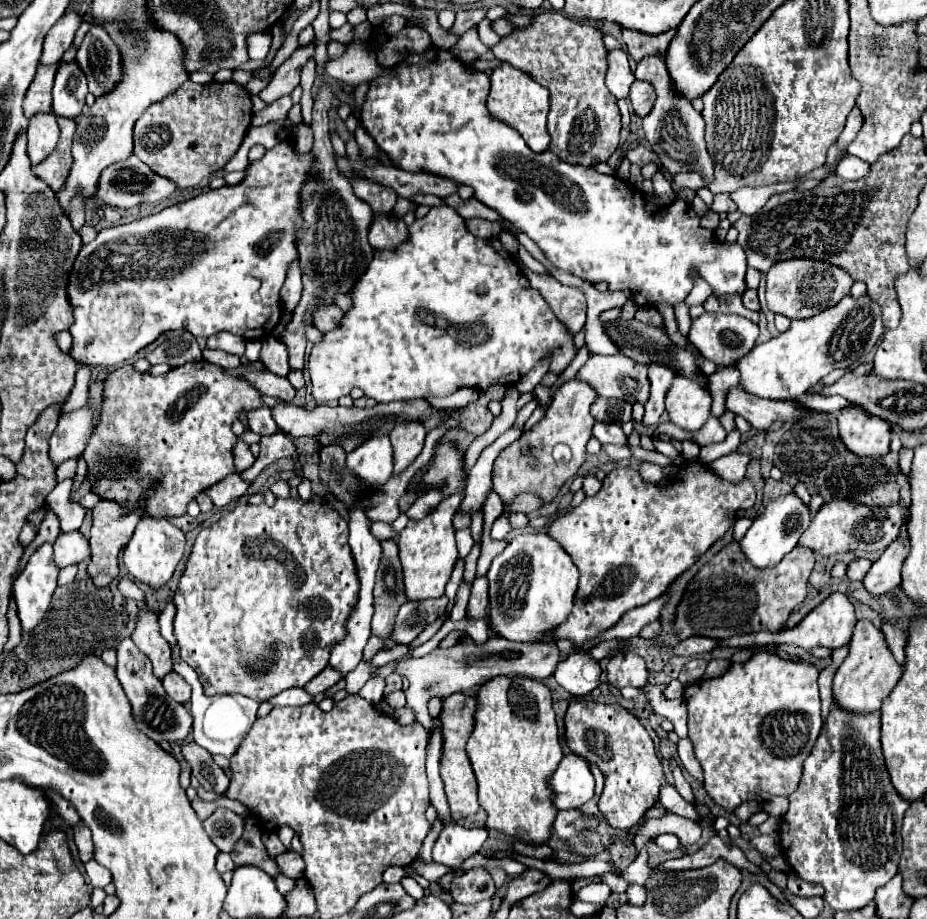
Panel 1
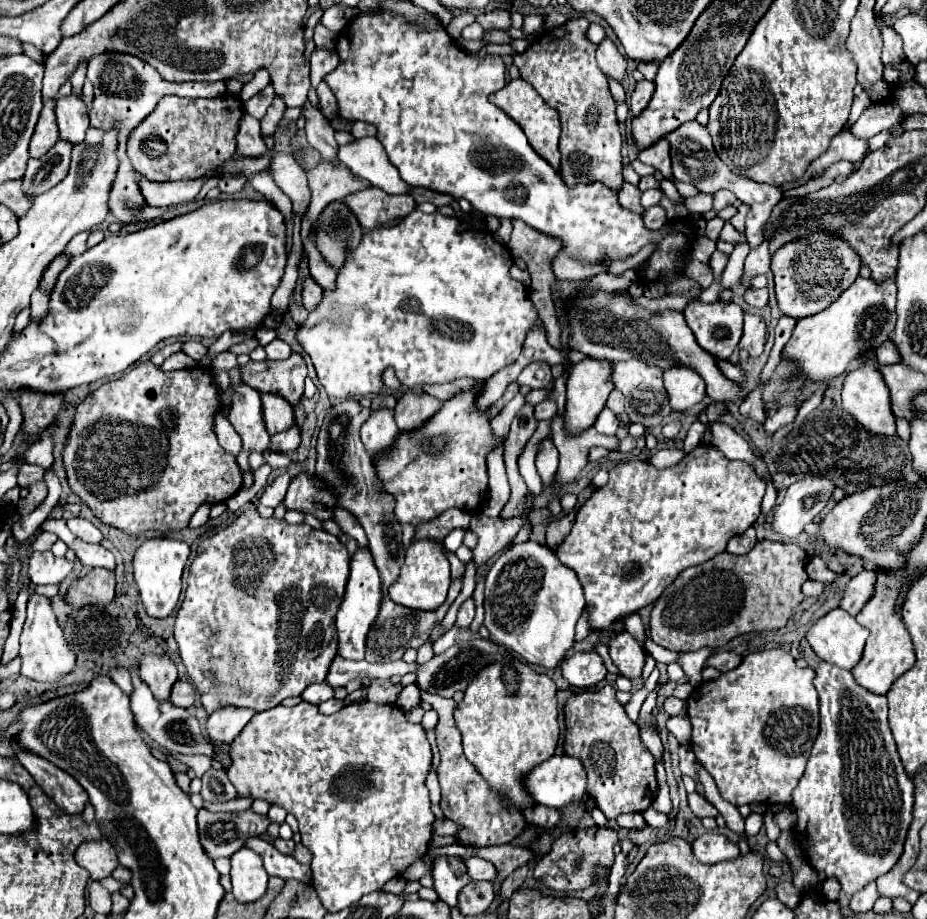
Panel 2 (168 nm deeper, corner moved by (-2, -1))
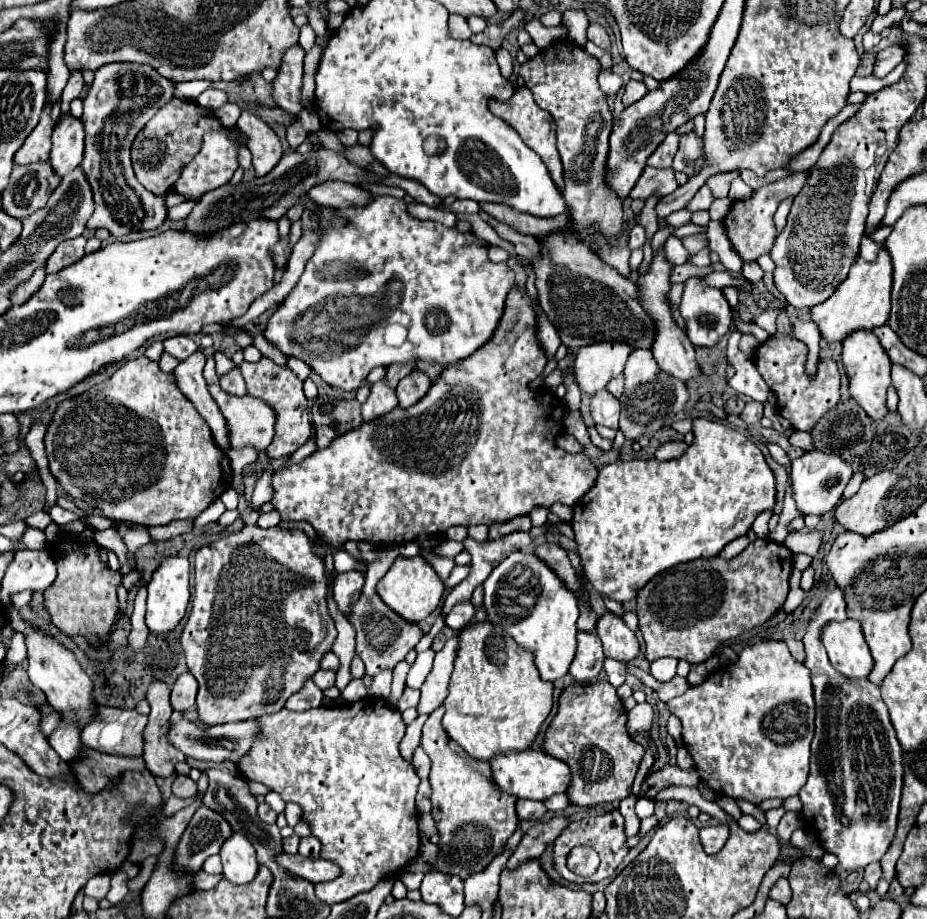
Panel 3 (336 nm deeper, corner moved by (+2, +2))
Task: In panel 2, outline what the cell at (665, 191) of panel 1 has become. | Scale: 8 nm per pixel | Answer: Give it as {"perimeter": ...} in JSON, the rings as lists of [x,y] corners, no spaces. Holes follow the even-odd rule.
{"perimeter":[[[645,190],[643,196],[641,196],[641,206],[643,208],[651,208],[651,206],[657,206],[659,200],[661,200],[661,190]]]}

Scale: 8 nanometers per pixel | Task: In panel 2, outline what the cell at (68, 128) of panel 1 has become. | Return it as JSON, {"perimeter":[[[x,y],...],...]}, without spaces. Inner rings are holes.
{"perimeter":[[[59,140],[45,156],[27,162],[27,170],[23,176],[23,192],[31,196],[31,200],[53,186],[57,186],[69,172],[71,162],[71,144]]]}

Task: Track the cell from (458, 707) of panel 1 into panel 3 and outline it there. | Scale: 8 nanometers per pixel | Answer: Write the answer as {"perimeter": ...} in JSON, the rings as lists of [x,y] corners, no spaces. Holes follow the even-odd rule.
{"perimeter":[[[441,707],[429,715],[427,723],[423,725],[421,737],[421,747],[433,763],[429,775],[429,783],[433,787],[431,815],[441,835],[441,853],[435,863],[427,863],[417,857],[417,861],[413,861],[407,869],[413,873],[427,873],[431,867],[437,867],[443,873],[459,875],[461,879],[465,879],[471,873],[483,871],[493,861],[503,843],[515,833],[519,825],[519,817],[515,811],[517,797],[503,793],[491,777],[491,767],[475,761],[473,757],[467,757],[467,753],[463,753],[463,749],[459,749],[459,745],[451,737],[447,737],[441,725],[443,713],[445,709]]]}

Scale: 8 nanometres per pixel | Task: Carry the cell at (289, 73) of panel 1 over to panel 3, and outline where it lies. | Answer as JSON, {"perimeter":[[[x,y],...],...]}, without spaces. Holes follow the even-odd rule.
{"perimeter":[[[241,113],[237,125],[239,125],[241,133],[247,137],[247,147],[253,153],[255,175],[259,175],[259,177],[267,175],[279,163],[279,159],[283,155],[279,137],[265,121],[261,121],[259,117],[255,117],[251,113]]]}

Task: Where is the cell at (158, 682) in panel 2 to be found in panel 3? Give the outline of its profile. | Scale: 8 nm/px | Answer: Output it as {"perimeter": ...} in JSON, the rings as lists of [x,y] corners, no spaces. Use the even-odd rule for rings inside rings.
{"perimeter":[[[151,681],[147,689],[147,701],[151,705],[149,723],[145,727],[145,765],[153,775],[167,777],[175,771],[179,761],[187,761],[183,753],[179,753],[167,741],[167,725],[173,713],[169,703],[169,687],[165,681]]]}

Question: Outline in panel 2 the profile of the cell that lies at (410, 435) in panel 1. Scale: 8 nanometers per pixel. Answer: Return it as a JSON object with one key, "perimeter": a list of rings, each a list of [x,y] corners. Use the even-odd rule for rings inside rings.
{"perimeter":[[[403,392],[395,406],[395,422],[399,430],[413,430],[431,418],[441,408],[441,402],[429,394],[417,392]]]}

